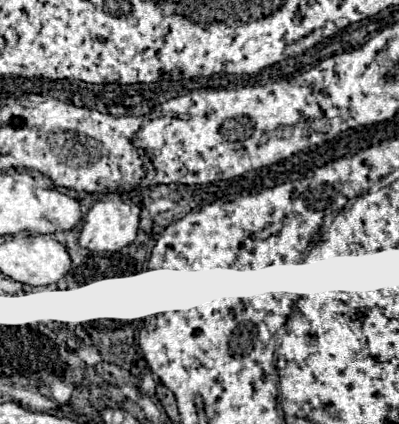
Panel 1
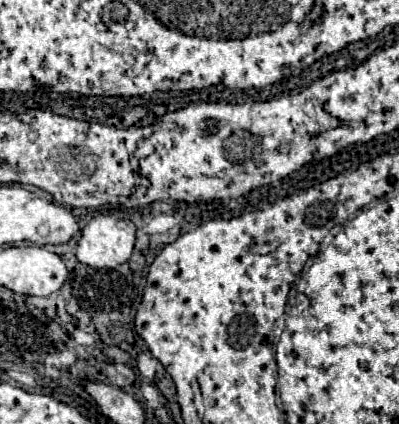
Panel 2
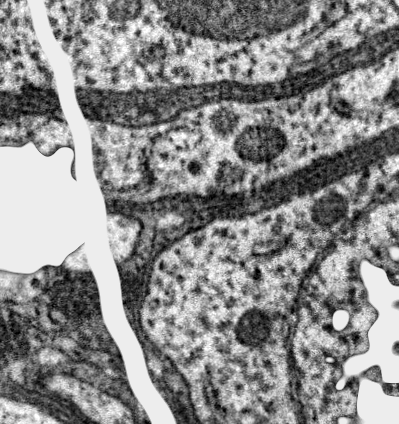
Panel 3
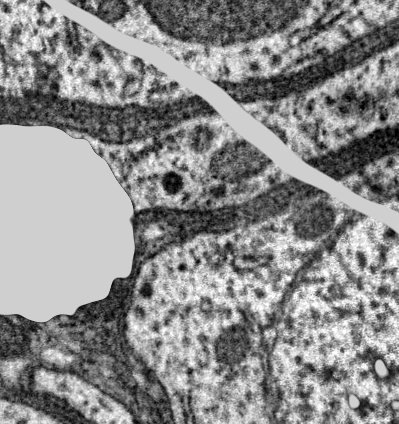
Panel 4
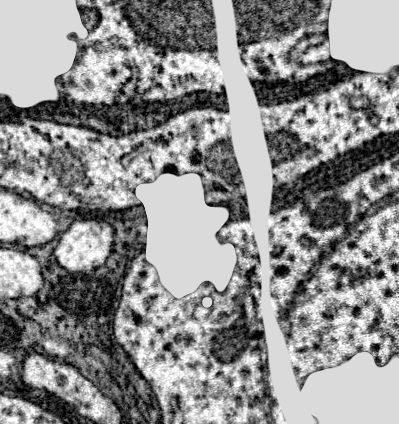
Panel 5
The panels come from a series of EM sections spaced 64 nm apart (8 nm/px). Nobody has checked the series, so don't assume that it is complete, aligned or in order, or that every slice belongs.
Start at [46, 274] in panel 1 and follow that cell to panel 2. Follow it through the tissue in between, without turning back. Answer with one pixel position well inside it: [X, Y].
[32, 271]

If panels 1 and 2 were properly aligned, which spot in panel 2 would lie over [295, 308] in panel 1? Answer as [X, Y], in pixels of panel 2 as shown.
[295, 297]

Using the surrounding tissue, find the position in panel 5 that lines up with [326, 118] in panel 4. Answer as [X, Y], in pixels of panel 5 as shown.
[334, 122]

